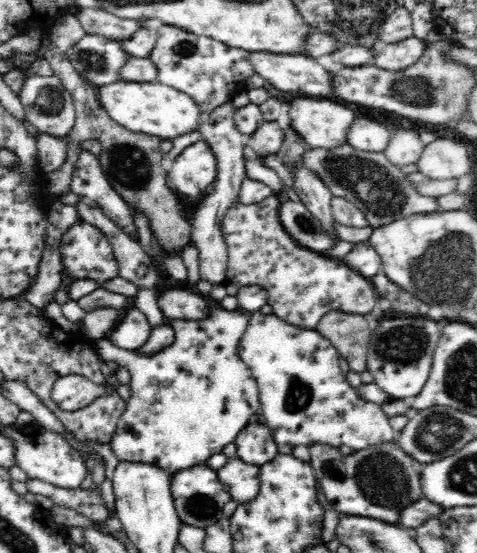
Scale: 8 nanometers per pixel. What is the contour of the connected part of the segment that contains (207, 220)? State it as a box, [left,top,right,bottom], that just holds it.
[191,102,246,285]

